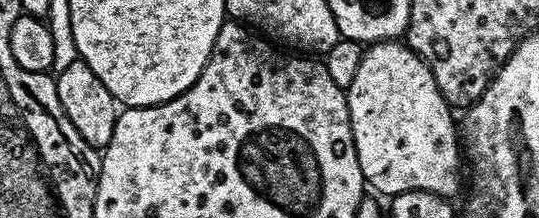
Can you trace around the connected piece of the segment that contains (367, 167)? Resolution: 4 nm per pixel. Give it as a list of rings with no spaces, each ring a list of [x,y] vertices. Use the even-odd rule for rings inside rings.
[[[397,39],[370,44],[365,49],[363,59],[359,63],[359,72],[356,73],[355,80],[351,82],[351,87],[347,90],[347,100],[349,103],[349,122],[353,132],[353,142],[359,159],[359,167],[365,176],[365,184],[370,190],[378,189],[378,191],[373,191],[378,194],[389,193],[388,195],[396,195],[403,191],[431,191],[440,197],[456,198],[456,193],[461,189],[461,161],[463,165],[463,145],[459,140],[459,125],[458,122],[457,125],[453,122],[454,110],[443,99],[427,63],[414,49],[410,49],[408,44]]]

